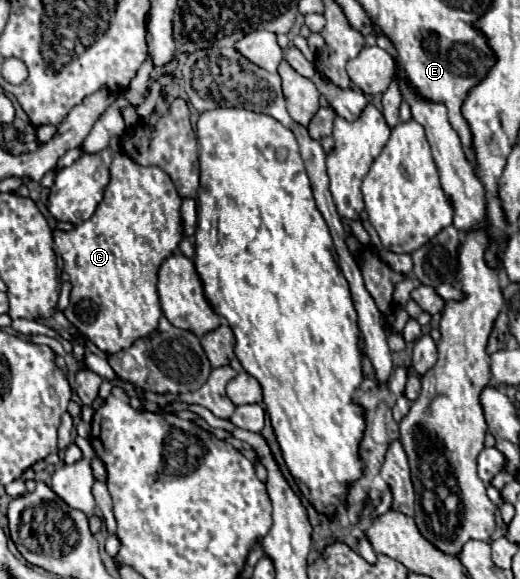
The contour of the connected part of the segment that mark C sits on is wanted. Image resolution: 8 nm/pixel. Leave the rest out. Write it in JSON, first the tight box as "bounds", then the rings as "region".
{"bounds":[53,152,183,354],"region":[[[117,152],[111,164],[111,180],[95,214],[89,220],[77,224],[71,232],[61,232],[55,228],[53,238],[57,252],[63,258],[63,268],[73,284],[71,302],[63,314],[91,344],[95,344],[105,354],[115,354],[119,350],[127,350],[135,340],[145,338],[157,330],[157,322],[161,318],[157,272],[161,262],[177,252],[183,238],[181,198],[169,174],[157,166],[139,166],[125,154]]]}

